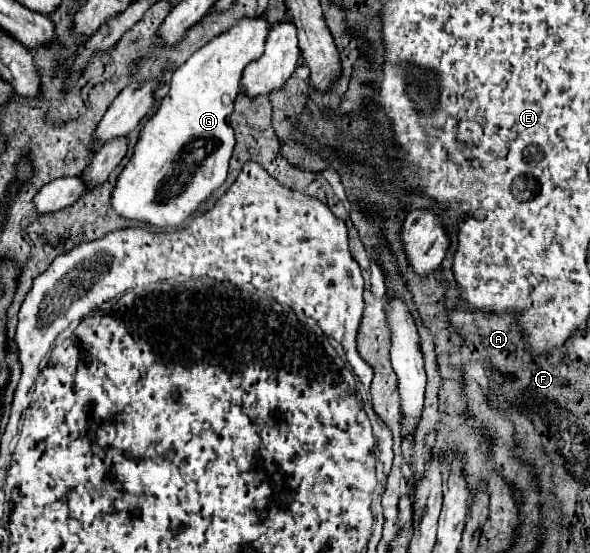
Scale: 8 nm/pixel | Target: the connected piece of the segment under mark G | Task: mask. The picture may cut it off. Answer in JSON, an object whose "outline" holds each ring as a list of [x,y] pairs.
{"outline":[[[244,16],[196,50],[172,74],[170,92],[140,132],[136,152],[112,192],[112,206],[120,216],[160,228],[182,226],[224,184],[234,148],[230,114],[240,92],[240,78],[244,68],[262,56],[268,32],[266,16]]]}

